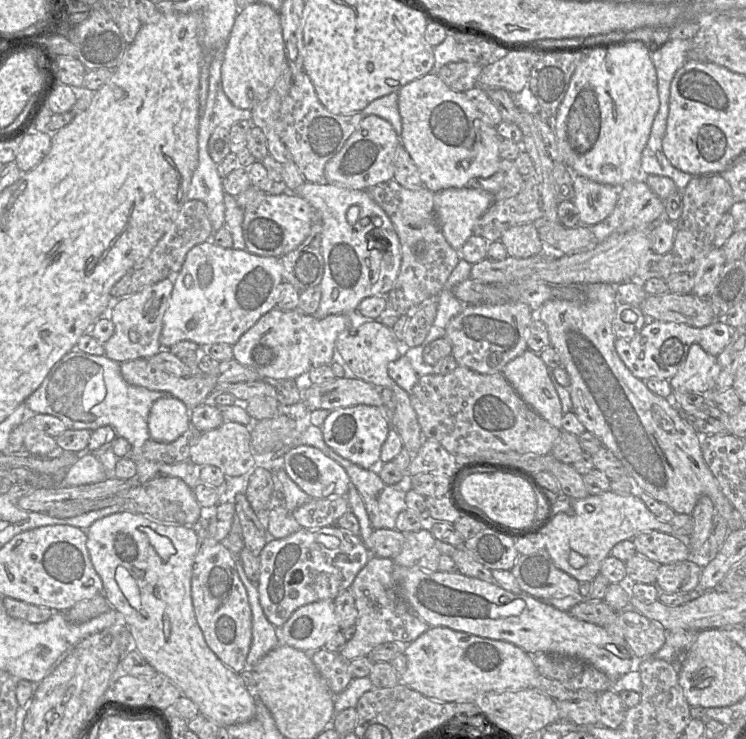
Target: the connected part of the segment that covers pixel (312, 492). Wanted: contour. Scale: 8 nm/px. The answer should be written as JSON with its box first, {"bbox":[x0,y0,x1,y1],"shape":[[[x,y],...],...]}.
{"bbox":[284,445,350,498],"shape":[[[300,445],[284,455],[288,476],[311,498],[346,496],[350,478],[345,469],[316,447]]]}

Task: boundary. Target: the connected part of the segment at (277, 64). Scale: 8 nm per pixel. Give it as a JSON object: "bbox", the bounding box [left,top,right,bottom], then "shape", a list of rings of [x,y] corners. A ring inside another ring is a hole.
{"bbox":[221,2,286,110],"shape":[[[259,2],[239,10],[224,47],[221,68],[223,91],[231,103],[237,108],[251,110],[268,96],[285,63],[286,53],[279,12]]]}

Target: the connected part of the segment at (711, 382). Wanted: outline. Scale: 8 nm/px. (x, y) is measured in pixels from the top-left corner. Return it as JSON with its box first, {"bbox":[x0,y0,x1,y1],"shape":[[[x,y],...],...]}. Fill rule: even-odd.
{"bbox":[669,344,718,394],"shape":[[[692,344],[686,361],[669,379],[673,391],[709,394],[715,389],[718,376],[717,357],[706,353],[698,344]]]}

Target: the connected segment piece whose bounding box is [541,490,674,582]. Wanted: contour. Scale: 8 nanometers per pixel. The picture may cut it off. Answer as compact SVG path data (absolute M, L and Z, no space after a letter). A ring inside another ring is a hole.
M611 490L597 494L597 495L588 495L585 498L582 499L574 499L572 500L572 510L569 512L560 512L555 515L551 513L548 517L548 519L545 521L543 526L541 527L541 532L544 535L544 540L545 540L545 550L547 551L548 555L550 556L551 560L555 564L557 568L560 570L566 572L567 574L571 575L574 577L577 581L579 582L585 582L585 581L592 581L599 573L600 571L600 566L602 561L607 558L610 555L610 552L612 548L619 542L624 541L624 540L629 540L633 539L636 535L644 532L644 531L660 531L660 532L665 532L669 534L673 534L673 528L670 525L669 522L662 521L658 519L644 504L644 502L640 499L640 497L637 494L629 494L629 495L620 495L617 494Z

